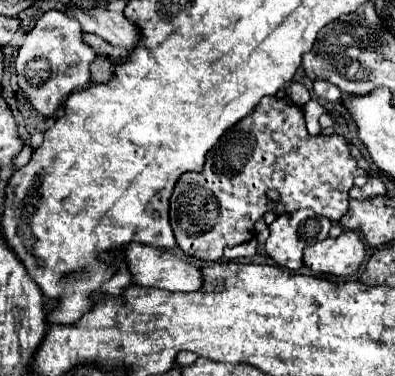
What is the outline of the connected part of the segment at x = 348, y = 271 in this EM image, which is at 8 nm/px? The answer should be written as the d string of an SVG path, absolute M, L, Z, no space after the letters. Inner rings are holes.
M343 232L339 238L325 238L305 248L305 266L315 274L353 276L363 258L365 244L355 232Z

